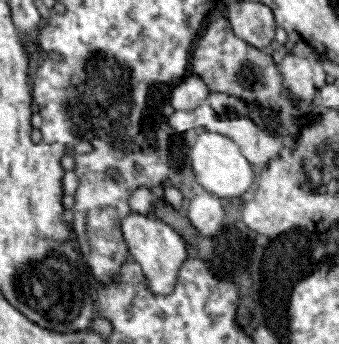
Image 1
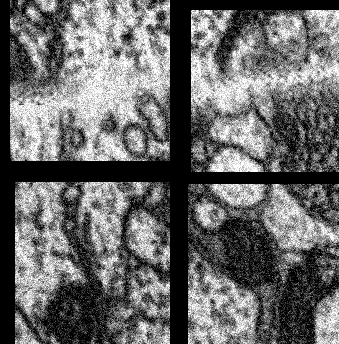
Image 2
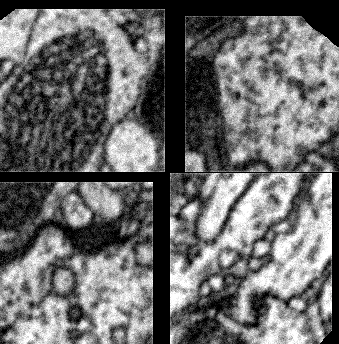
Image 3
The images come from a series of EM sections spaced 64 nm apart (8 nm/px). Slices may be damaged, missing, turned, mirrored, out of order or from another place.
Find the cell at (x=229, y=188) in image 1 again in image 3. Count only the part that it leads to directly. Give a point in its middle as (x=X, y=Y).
(x=131, y=150)

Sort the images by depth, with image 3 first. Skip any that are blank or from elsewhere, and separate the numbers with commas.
3, 2, 1

